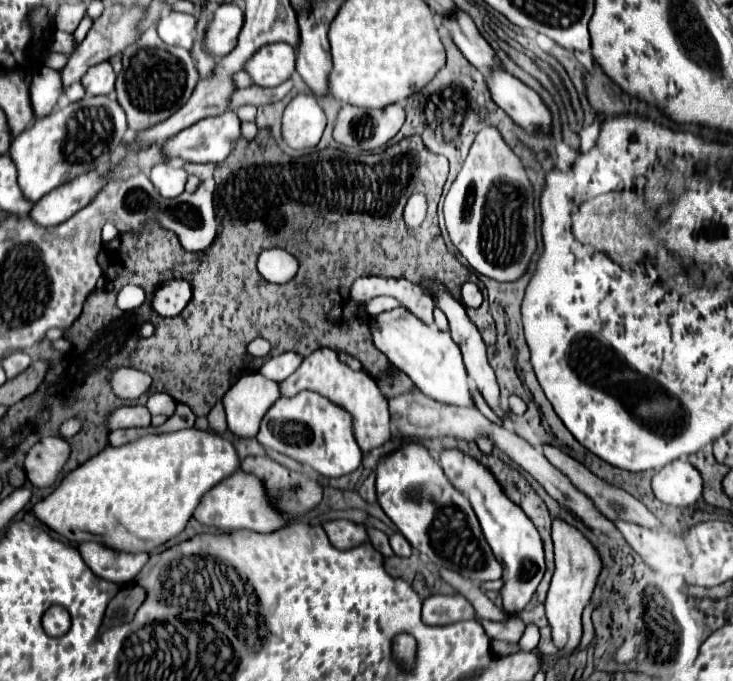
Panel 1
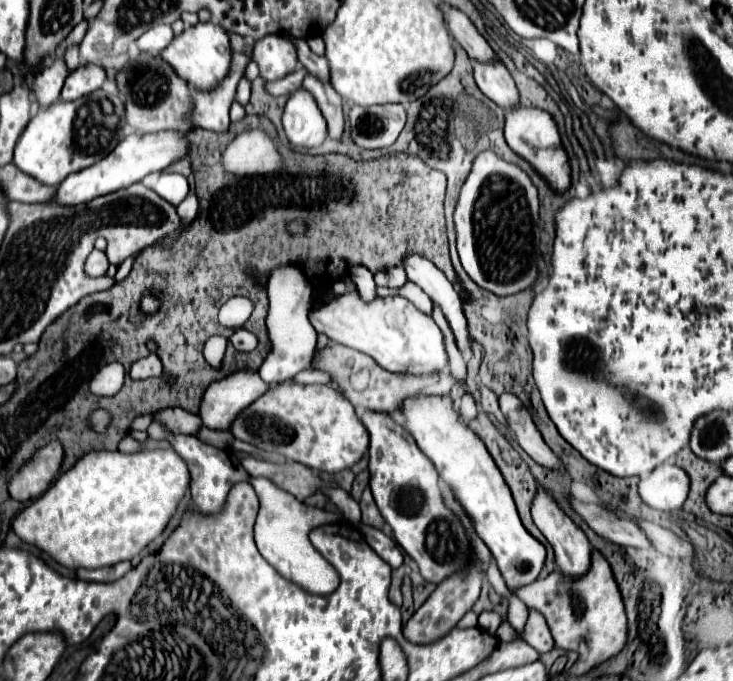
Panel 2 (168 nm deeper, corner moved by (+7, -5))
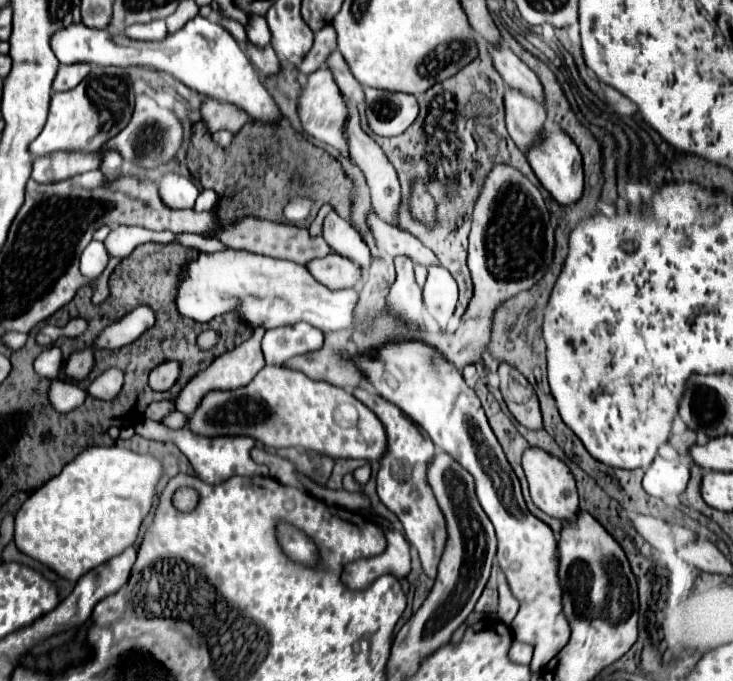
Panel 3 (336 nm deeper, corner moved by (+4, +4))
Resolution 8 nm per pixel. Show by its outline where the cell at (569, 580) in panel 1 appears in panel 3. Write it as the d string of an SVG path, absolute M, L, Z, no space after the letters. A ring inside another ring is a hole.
M527 448L525 454L523 454L523 470L525 470L527 482L529 482L531 498L533 498L535 506L539 510L549 514L551 518L561 520L563 524L573 522L577 518L577 514L579 514L579 500L577 500L575 480L573 480L573 474L569 472L569 468L561 460L549 456L541 448Z

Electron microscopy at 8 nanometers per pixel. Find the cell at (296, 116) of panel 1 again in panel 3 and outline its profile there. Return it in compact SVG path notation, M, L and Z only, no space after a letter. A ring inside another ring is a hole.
M325 66L319 68L317 72L309 74L307 84L301 88L299 98L297 98L297 114L299 114L299 120L301 120L305 134L309 134L325 144L331 144L337 150L341 150L343 154L347 154L345 138L343 138L343 124L347 120L347 108L343 104L343 96L339 92L337 84L333 82L331 72Z

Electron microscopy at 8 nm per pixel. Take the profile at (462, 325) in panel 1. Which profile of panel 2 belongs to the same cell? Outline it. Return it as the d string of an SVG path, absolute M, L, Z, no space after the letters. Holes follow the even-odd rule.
M410 253L404 257L402 267L406 269L406 275L410 281L414 281L416 285L420 285L424 289L424 293L442 307L456 343L460 349L464 349L466 345L470 345L468 339L468 329L466 329L466 319L462 317L462 303L458 293L454 291L452 283L446 279L446 275L426 257L418 255L418 253Z

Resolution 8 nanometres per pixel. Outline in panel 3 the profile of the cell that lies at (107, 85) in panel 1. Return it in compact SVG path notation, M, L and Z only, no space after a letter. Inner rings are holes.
M71 64L71 66L59 66L59 72L53 82L55 92L65 92L75 88L87 74L91 72L89 64Z

